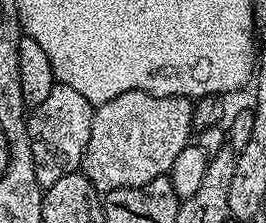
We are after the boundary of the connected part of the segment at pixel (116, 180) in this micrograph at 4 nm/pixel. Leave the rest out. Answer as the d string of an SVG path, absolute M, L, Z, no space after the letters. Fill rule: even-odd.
M124 91L116 99L97 106L92 119L92 135L82 157L81 172L94 184L99 194L117 189L140 187L170 172L176 155L191 144L194 101L189 97L161 97L155 93Z

